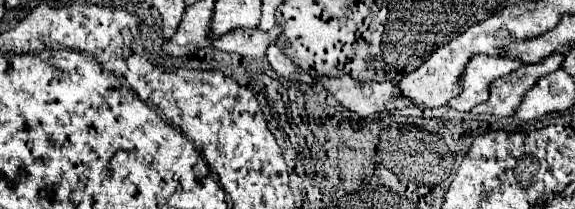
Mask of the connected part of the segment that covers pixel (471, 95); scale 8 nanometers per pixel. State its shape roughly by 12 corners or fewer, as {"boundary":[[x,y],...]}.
{"boundary":[[474,55],[460,77],[460,95],[448,101],[470,111],[488,99],[490,83],[522,61]]}

